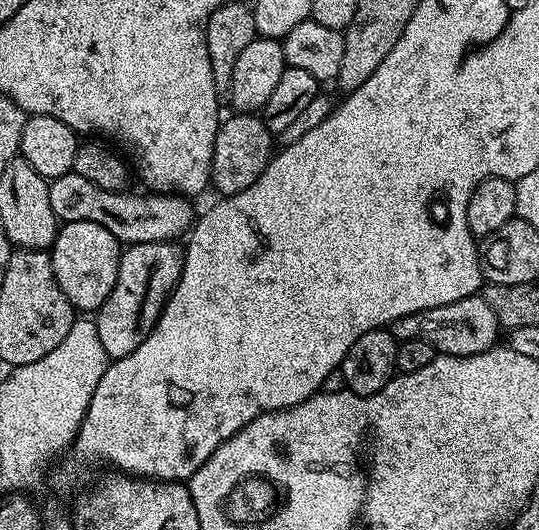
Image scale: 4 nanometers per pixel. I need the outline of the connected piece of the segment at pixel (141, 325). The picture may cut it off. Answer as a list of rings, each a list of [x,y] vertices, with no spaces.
[[[176,241],[136,242],[122,249],[115,288],[111,288],[107,300],[95,314],[99,344],[103,344],[110,359],[125,358],[135,352],[135,348],[139,348],[156,328],[165,302],[183,272],[185,252],[177,245]]]

